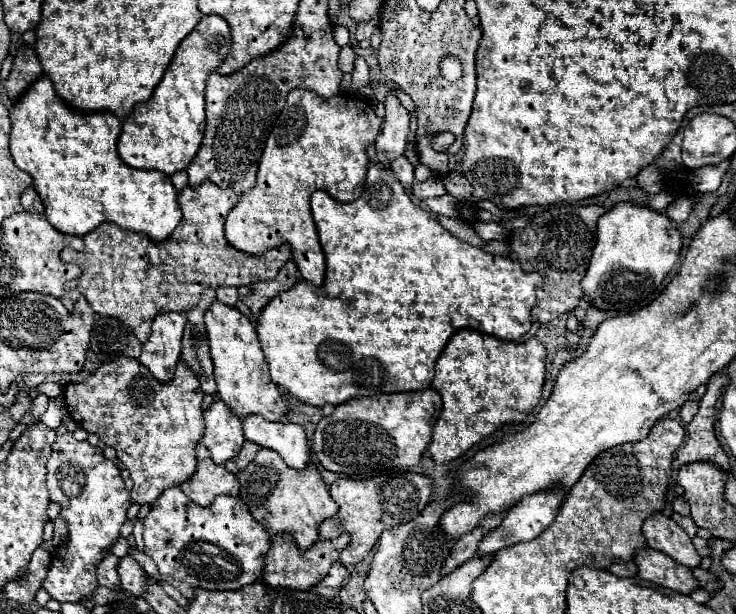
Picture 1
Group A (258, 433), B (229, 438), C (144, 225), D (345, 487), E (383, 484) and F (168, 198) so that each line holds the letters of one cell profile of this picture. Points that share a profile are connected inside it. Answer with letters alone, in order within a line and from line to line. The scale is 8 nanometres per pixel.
A
B
C F
D E

